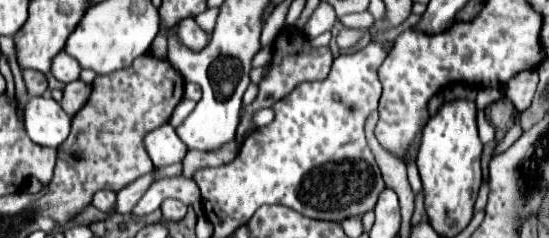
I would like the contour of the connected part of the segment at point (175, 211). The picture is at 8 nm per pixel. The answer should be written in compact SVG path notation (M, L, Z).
M165 200L165 202L161 204L161 210L163 210L163 218L165 218L165 220L169 220L169 222L179 222L179 220L185 216L187 206L185 206L183 202L179 202L179 200Z

